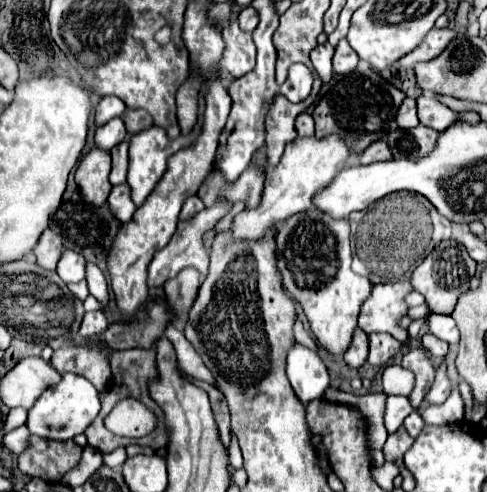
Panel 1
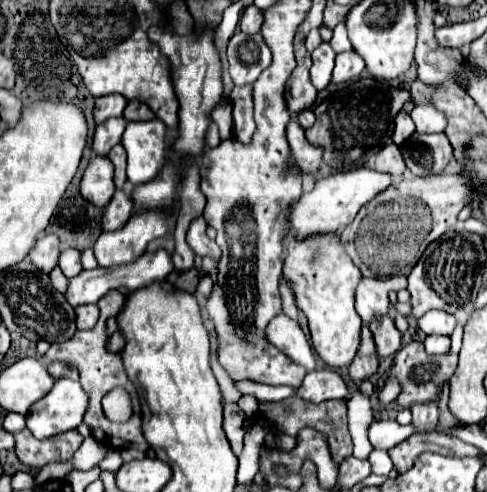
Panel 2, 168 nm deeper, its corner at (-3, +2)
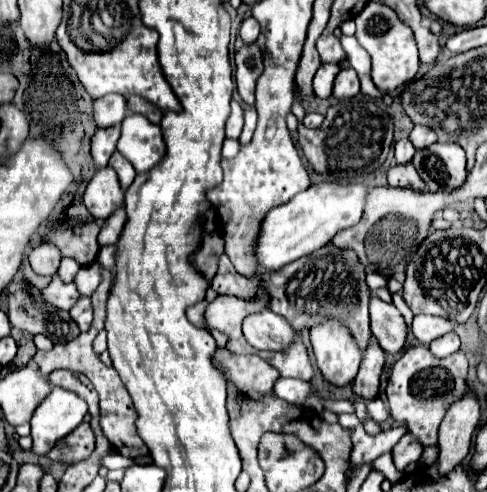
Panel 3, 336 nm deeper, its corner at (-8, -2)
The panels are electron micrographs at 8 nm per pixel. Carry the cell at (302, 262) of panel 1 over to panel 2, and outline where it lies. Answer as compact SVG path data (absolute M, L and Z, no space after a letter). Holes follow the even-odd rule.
M337 234L313 236L311 240L303 240L303 244L295 244L295 240L289 240L285 248L287 258L283 276L293 284L297 306L307 316L315 352L327 366L347 368L355 358L361 340L361 318L353 308L355 288L361 280L359 268L351 262L343 246L339 244Z

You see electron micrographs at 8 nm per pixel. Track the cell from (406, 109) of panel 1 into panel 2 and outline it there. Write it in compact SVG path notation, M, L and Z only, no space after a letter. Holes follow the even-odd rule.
M399 112L397 120L395 120L395 132L393 132L393 142L397 146L401 146L411 134L415 132L415 124L411 120L411 116L407 112Z

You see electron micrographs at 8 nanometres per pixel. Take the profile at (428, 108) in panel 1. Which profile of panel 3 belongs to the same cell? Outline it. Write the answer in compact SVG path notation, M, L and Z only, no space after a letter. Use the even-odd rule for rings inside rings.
M418 124L418 126L414 126L414 130L410 132L410 140L412 140L412 144L414 144L414 148L416 150L422 150L422 148L428 148L430 144L434 144L436 142L436 132L432 132L432 128L428 128L428 126L422 126L422 124Z

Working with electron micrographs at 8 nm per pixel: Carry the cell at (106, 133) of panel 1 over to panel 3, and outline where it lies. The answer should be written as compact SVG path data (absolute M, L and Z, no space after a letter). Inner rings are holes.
M110 126L110 128L100 128L96 130L92 138L92 158L96 166L106 166L110 156L116 150L116 142L120 138L120 126Z

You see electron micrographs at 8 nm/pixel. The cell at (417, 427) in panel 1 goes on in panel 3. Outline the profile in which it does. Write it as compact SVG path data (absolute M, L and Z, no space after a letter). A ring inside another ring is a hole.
M340 414L340 426L350 430L352 436L352 454L350 460L356 466L372 462L374 458L378 458L384 452L390 452L394 448L394 444L406 434L404 426L392 426L376 436L366 434L362 422L356 418L356 414Z

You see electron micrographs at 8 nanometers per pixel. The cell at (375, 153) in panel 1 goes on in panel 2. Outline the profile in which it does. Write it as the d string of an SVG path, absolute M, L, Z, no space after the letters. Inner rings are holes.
M389 144L385 146L377 158L375 158L375 168L379 172L387 172L391 174L393 178L401 178L405 172L407 172L407 166L403 162L403 156L401 156L401 150L395 146L395 144Z

